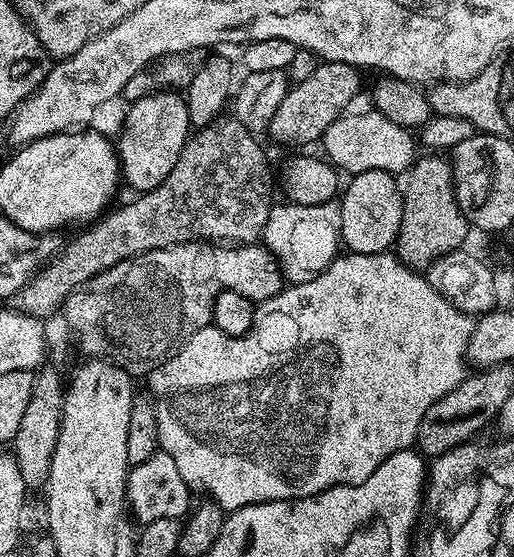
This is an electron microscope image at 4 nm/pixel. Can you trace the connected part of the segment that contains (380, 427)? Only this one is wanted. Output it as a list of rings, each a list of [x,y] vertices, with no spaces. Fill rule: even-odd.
[[[342,253],[338,258],[330,264],[328,269],[324,269],[318,275],[309,279],[303,279],[295,282],[293,285],[283,286],[280,293],[273,295],[271,299],[261,300],[254,309],[254,324],[247,335],[240,337],[228,337],[224,333],[220,333],[220,329],[214,326],[208,326],[197,331],[190,339],[186,340],[177,351],[173,352],[169,357],[161,360],[153,368],[154,371],[150,375],[150,388],[148,394],[154,400],[154,408],[156,409],[156,425],[158,426],[158,445],[163,451],[167,451],[176,461],[177,467],[180,469],[180,477],[184,477],[184,481],[190,486],[191,492],[198,493],[203,491],[203,496],[209,497],[213,502],[219,503],[223,511],[229,513],[238,511],[241,507],[248,505],[256,505],[257,503],[271,503],[272,501],[288,501],[289,499],[303,499],[309,495],[315,495],[321,491],[326,491],[330,487],[355,487],[357,483],[368,481],[368,477],[372,477],[372,473],[376,473],[376,469],[380,469],[380,465],[388,457],[392,457],[392,453],[404,451],[415,446],[418,430],[420,429],[420,421],[424,421],[424,413],[428,413],[428,409],[432,409],[432,405],[436,405],[436,401],[440,401],[440,397],[444,397],[444,393],[448,393],[452,389],[456,389],[456,385],[460,385],[460,381],[466,378],[468,374],[468,360],[466,350],[468,349],[468,341],[472,337],[472,329],[475,320],[465,312],[452,306],[445,297],[436,289],[432,289],[432,285],[426,280],[425,274],[419,273],[415,268],[406,266],[397,254],[383,253]]]

